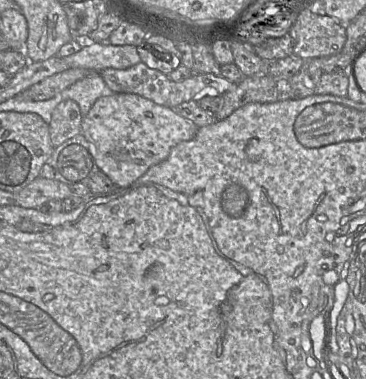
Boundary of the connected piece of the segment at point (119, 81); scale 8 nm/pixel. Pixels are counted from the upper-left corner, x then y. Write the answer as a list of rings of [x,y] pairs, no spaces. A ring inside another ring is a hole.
[[[143,62],[129,67],[124,70],[107,68],[100,72],[106,85],[114,93],[132,93],[142,96],[153,101],[156,104],[175,108],[183,102],[190,100],[197,100],[207,94],[223,95],[224,93],[234,89],[236,84],[222,77],[213,74],[195,74],[193,73],[189,78],[180,81],[172,81],[168,75],[162,72],[149,68]]]

